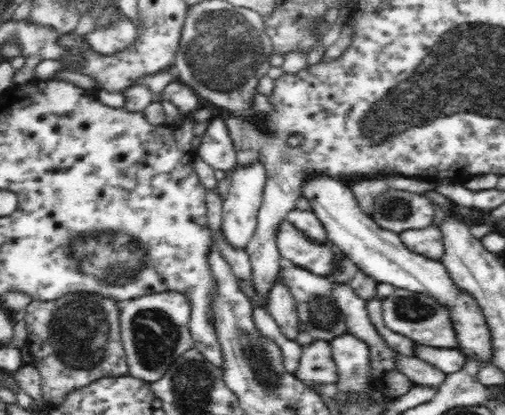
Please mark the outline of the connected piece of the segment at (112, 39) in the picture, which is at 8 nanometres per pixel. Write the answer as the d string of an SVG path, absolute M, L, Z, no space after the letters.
M127 18L115 19L110 26L87 33L83 38L95 52L116 55L120 50L128 49L128 46L136 42L138 28Z

